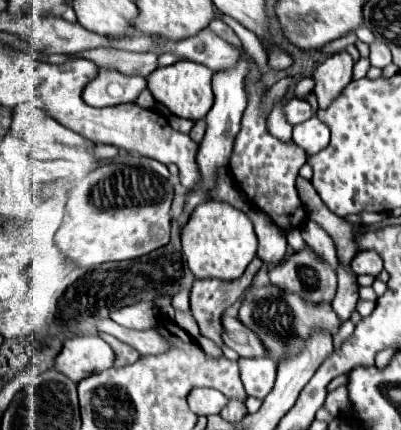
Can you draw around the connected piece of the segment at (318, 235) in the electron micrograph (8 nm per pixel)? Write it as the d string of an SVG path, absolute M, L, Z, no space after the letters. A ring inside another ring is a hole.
M307 220L303 226L301 226L301 236L303 240L307 242L307 246L311 250L315 250L315 254L323 260L323 262L329 262L329 266L333 266L333 270L337 272L337 256L335 256L335 244L331 240L331 236L313 220Z

